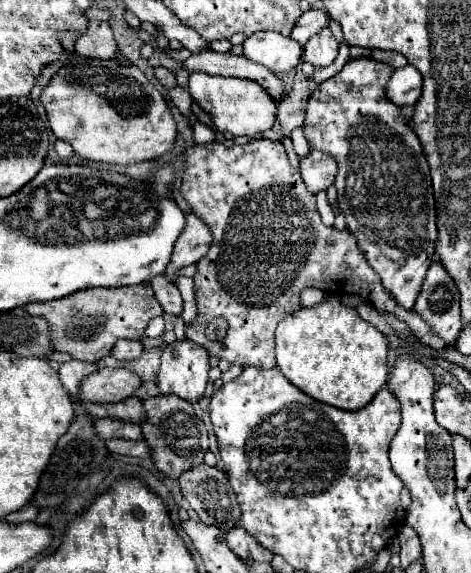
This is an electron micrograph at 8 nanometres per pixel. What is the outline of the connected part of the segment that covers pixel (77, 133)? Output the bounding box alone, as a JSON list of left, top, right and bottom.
[41,53,177,167]

